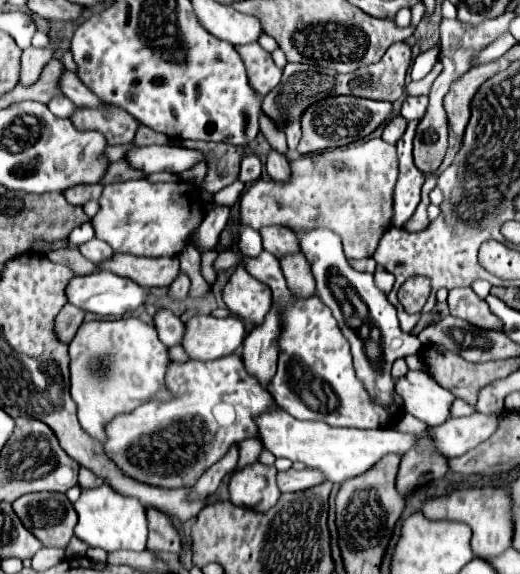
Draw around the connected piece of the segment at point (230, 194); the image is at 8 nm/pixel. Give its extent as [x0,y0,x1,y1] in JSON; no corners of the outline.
[215,182,245,204]

